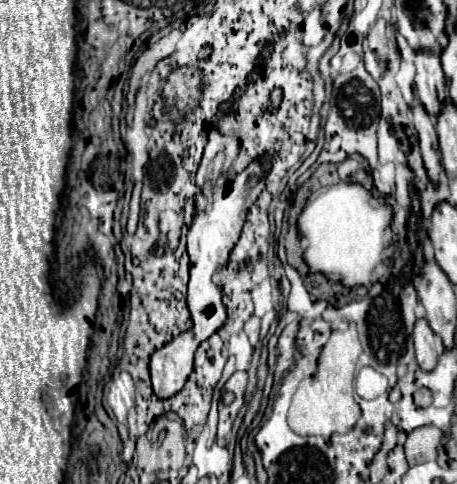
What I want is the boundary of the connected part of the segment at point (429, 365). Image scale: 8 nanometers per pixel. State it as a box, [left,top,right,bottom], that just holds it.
[414,320,438,372]

